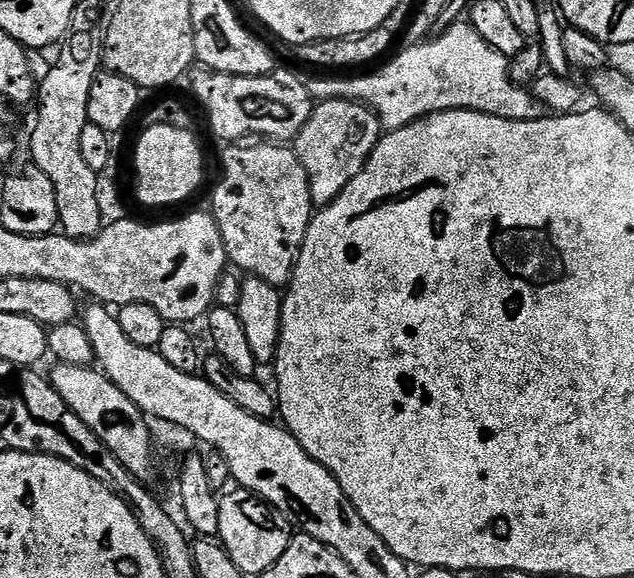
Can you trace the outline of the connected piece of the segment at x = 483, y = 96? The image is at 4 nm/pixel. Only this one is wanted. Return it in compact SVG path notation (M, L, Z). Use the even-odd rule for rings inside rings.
M456 22L445 32L437 34L425 42L413 43L405 48L405 51L398 52L399 50L397 50L387 60L389 63L385 67L377 66L372 69L377 69L377 71L372 71L369 75L356 73L353 74L356 75L353 79L311 80L308 83L308 92L320 101L354 99L357 103L365 103L380 119L381 128L385 132L397 131L439 111L485 111L487 115L497 115L503 119L545 118L546 108L534 96L533 92L528 89L523 91L522 88L512 84L512 79L508 76L509 56L498 53L498 49L486 45L486 41L482 41L482 37L472 27L471 22Z

